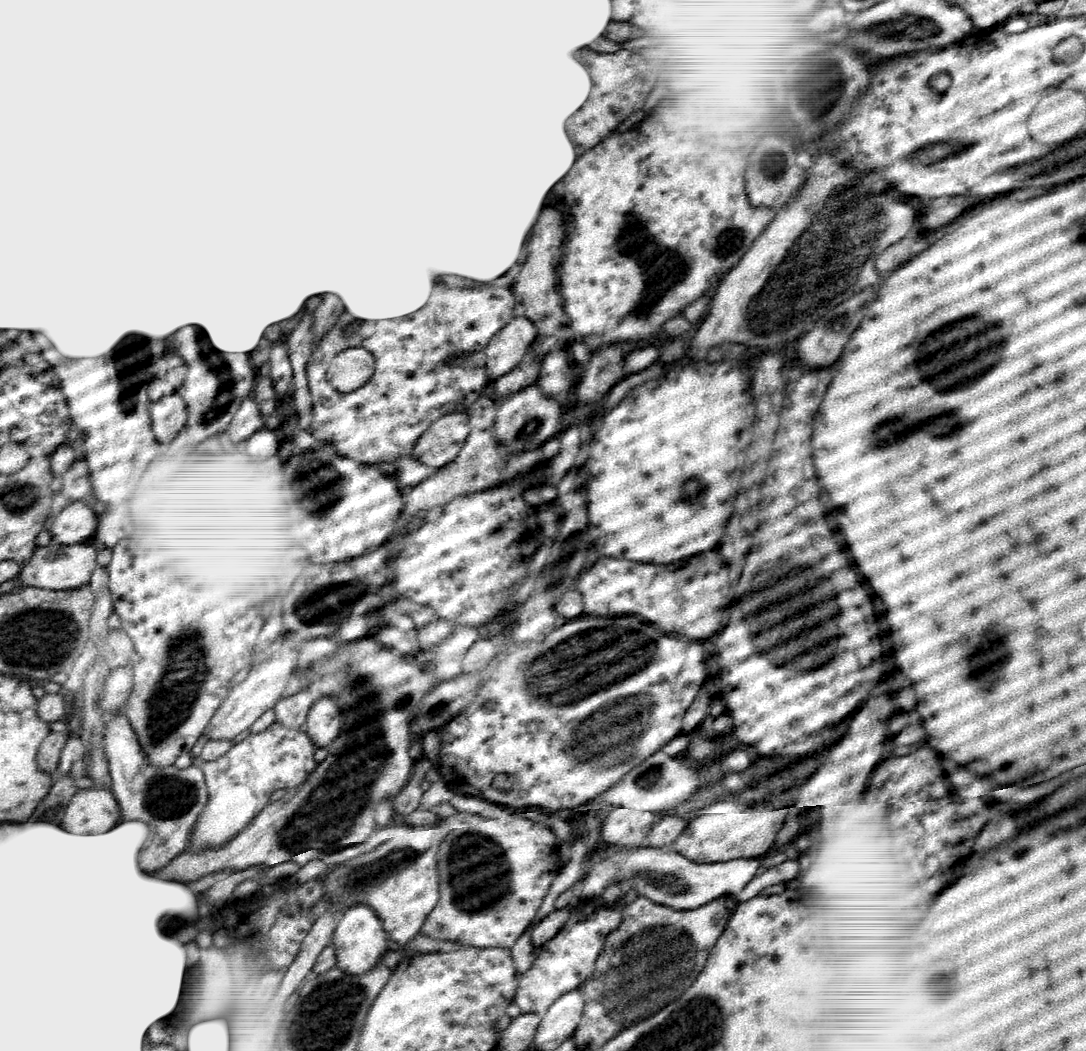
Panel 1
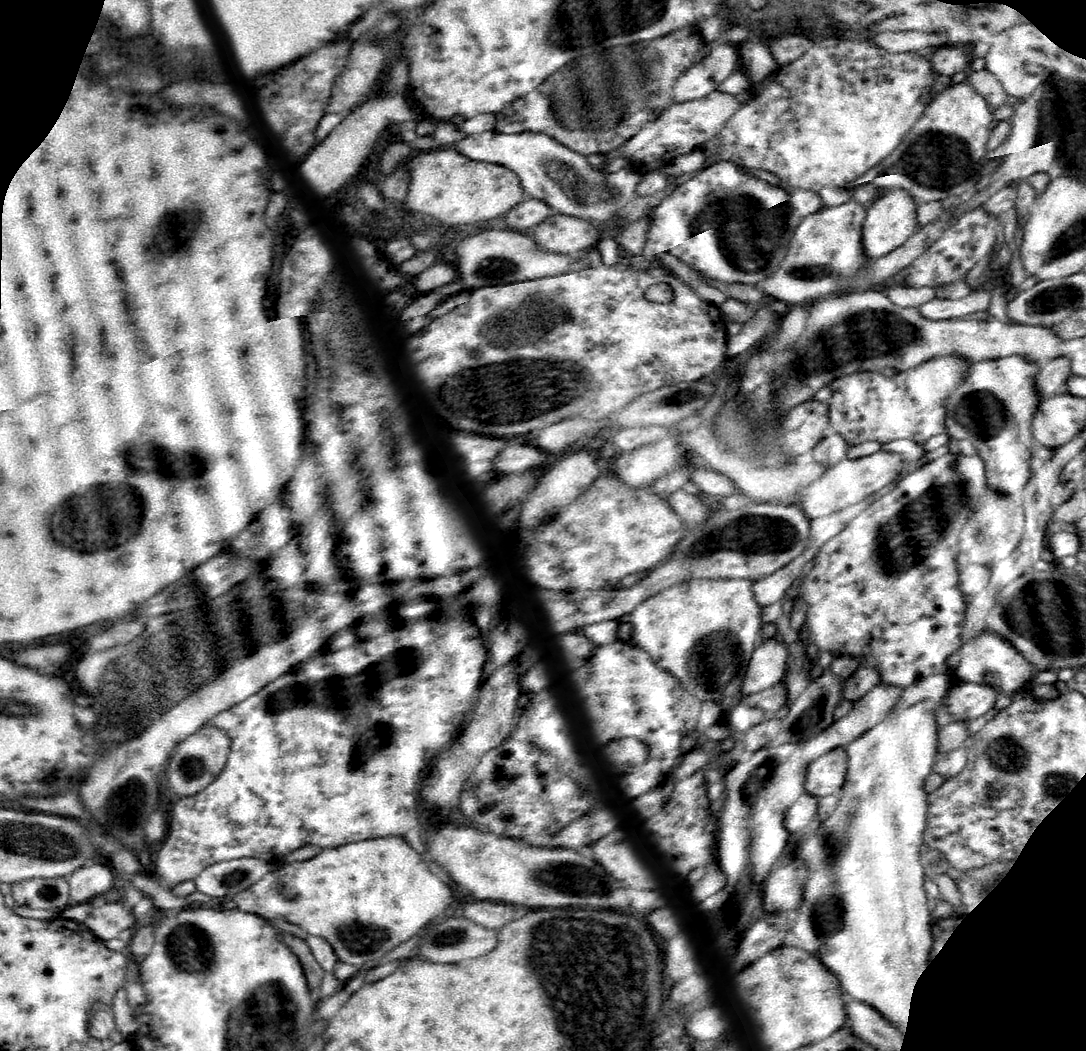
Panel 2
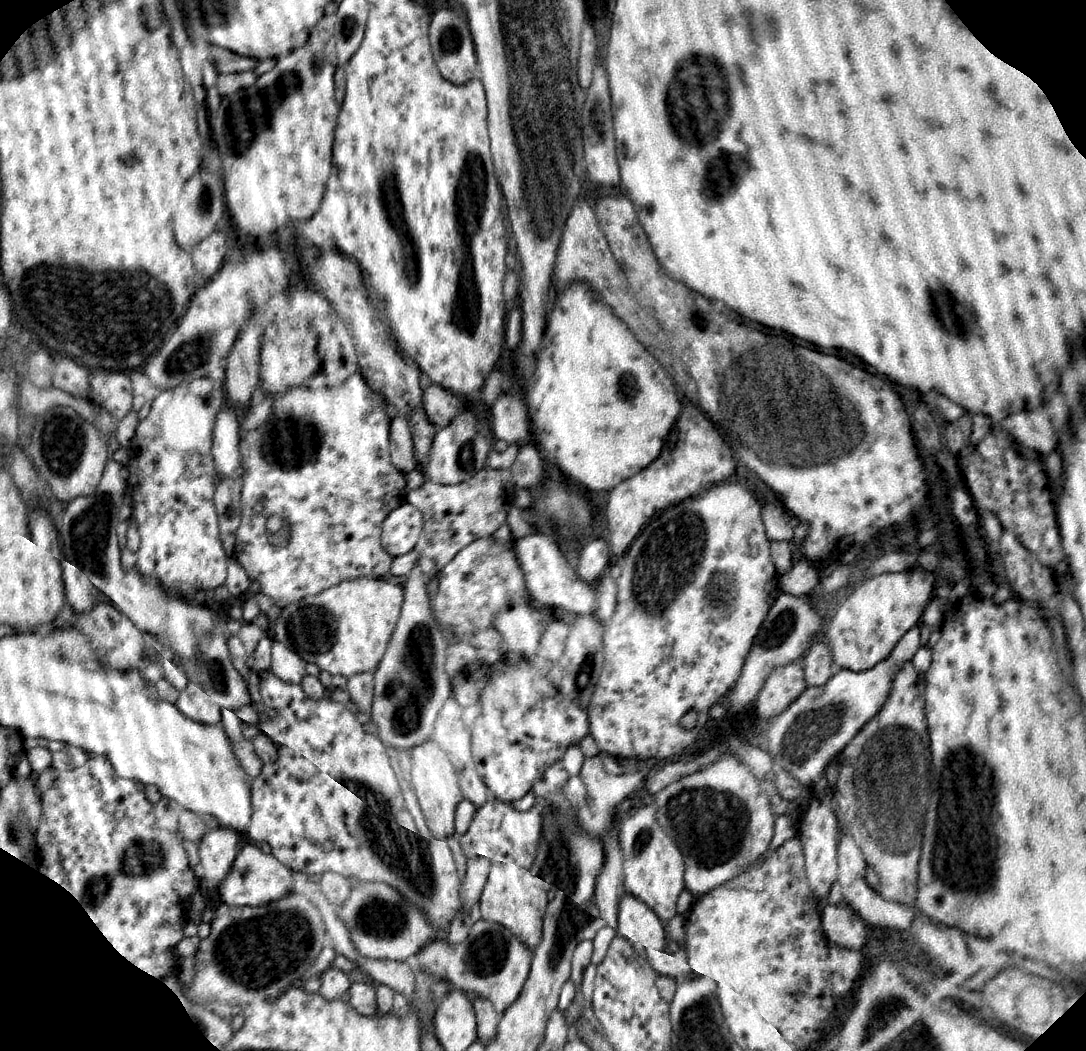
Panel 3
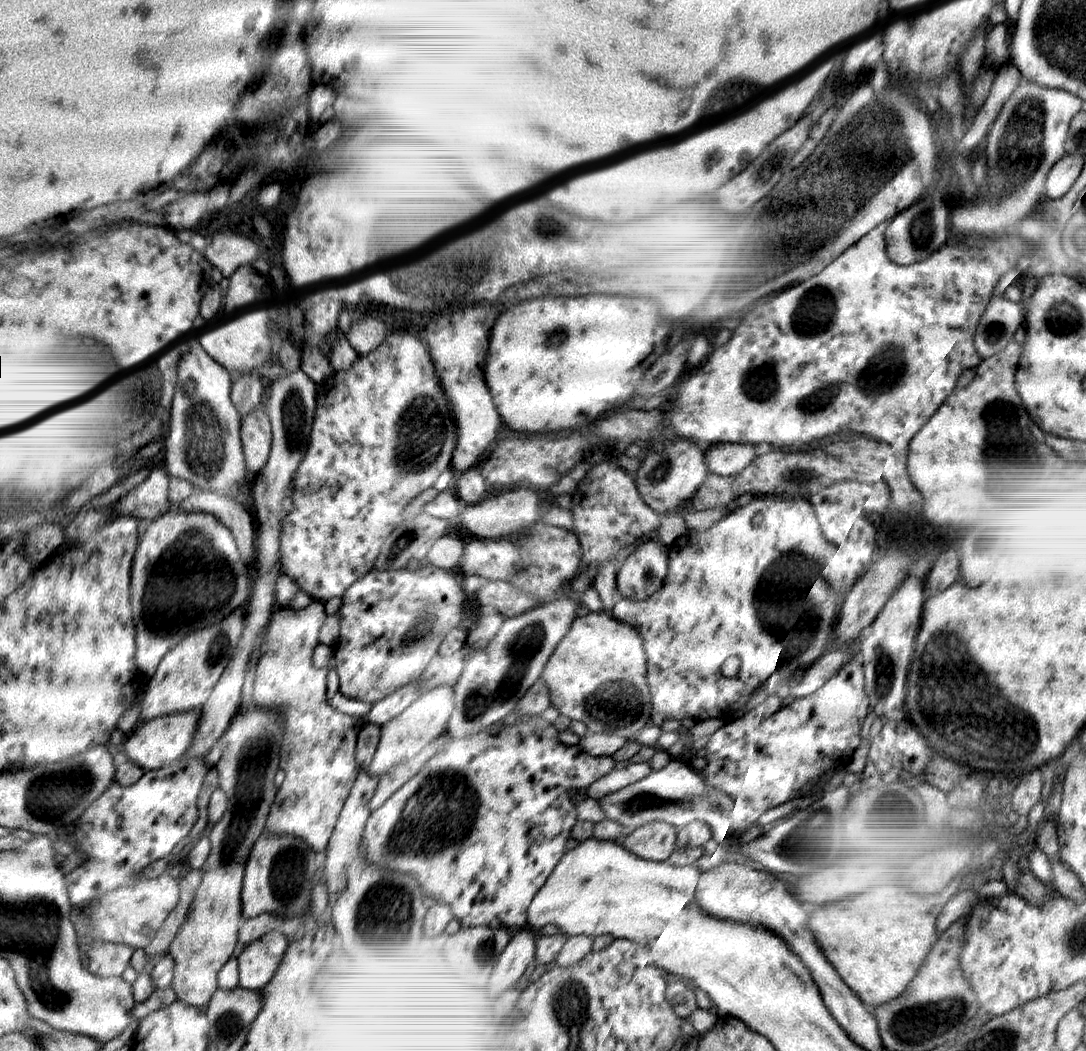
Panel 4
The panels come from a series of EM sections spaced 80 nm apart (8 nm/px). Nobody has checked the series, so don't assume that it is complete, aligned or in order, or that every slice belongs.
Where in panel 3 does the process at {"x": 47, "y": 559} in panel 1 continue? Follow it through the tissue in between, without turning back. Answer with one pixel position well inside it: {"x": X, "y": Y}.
{"x": 258, "y": 879}

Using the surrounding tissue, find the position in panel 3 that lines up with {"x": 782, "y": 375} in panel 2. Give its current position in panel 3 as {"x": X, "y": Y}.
{"x": 556, "y": 781}

